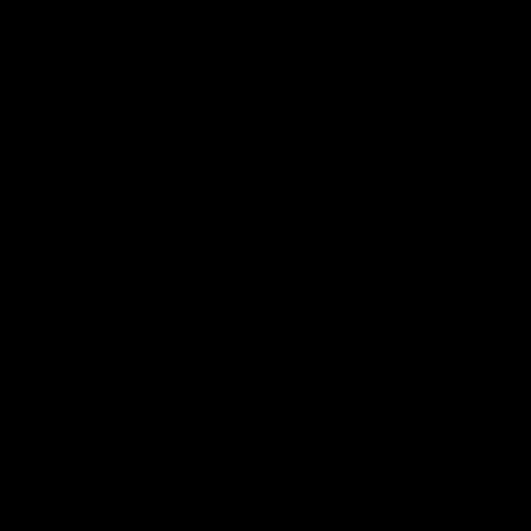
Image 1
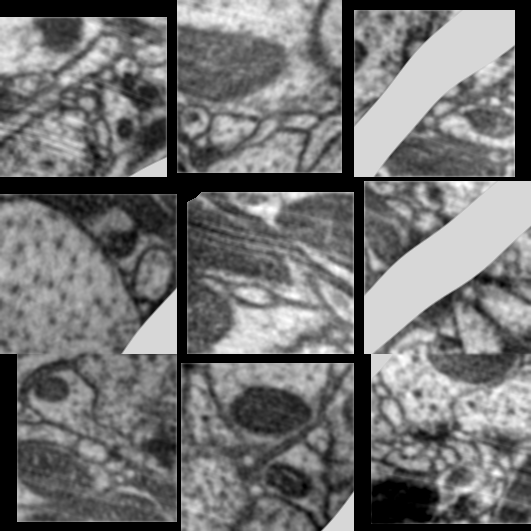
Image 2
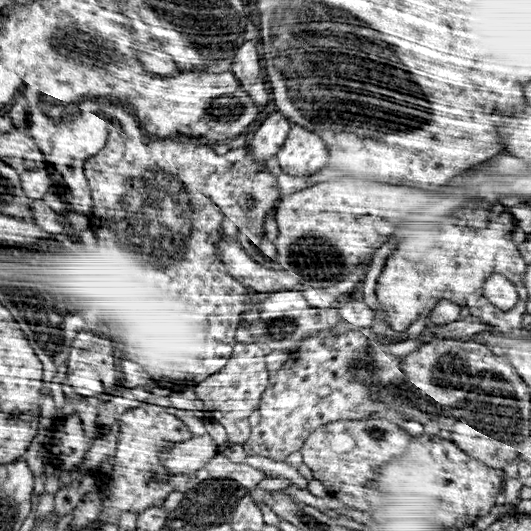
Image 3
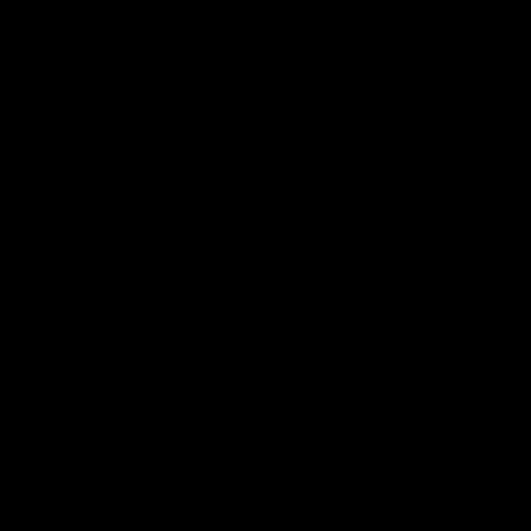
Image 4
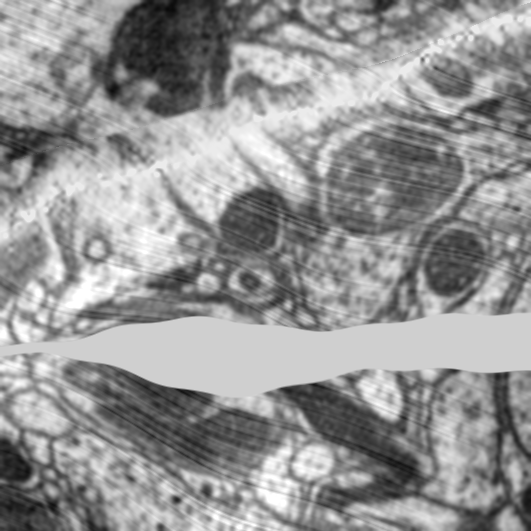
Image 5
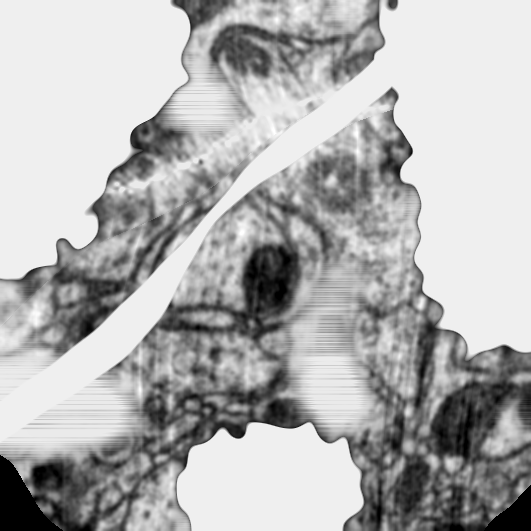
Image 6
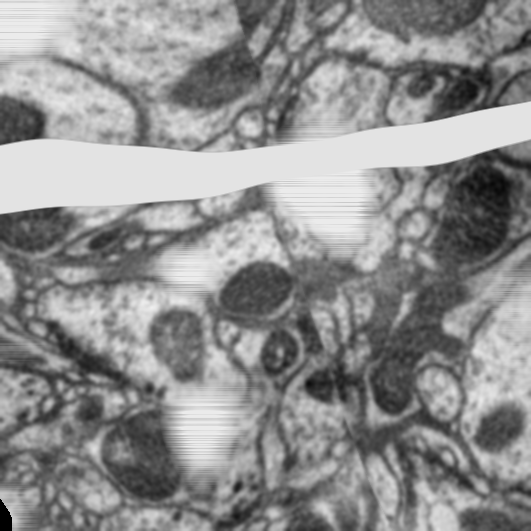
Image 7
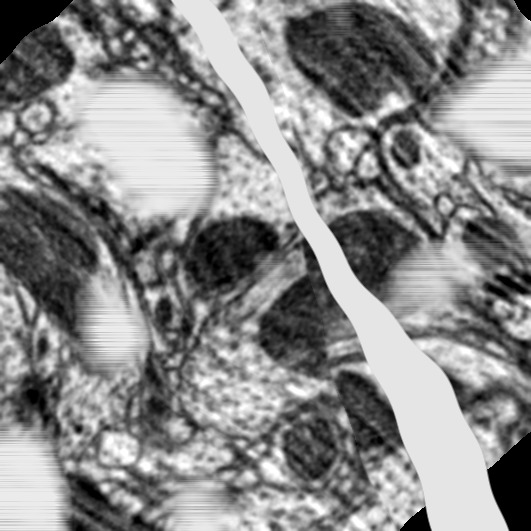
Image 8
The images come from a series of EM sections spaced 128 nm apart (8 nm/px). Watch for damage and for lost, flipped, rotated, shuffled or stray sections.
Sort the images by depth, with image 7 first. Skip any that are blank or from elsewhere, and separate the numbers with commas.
7, 2, 6, 3, 8, 5

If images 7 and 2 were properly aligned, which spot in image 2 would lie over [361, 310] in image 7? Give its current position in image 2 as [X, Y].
[194, 521]

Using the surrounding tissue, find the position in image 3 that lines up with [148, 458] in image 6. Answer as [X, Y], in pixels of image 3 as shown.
[530, 322]

